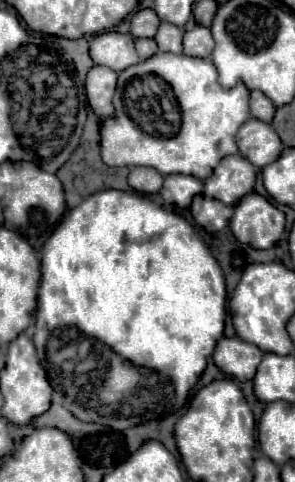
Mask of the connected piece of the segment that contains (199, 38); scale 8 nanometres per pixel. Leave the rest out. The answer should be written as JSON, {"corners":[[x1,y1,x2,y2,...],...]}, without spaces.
{"corners":[[194,26,192,30,186,30,184,34,184,54,186,56,208,60,212,54,212,48,214,48,214,40,210,34,210,28]]}

